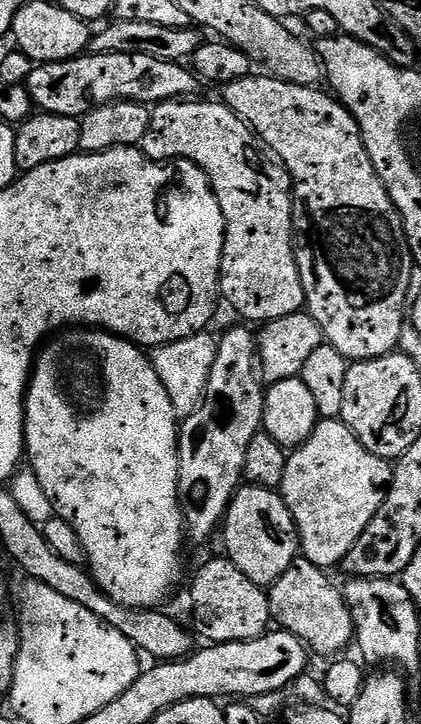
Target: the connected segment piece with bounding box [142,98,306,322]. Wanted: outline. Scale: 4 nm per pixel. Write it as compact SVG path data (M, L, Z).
M183 98L165 100L164 103L158 103L151 109L152 117L150 118L150 126L146 130L142 141L142 151L150 160L157 162L171 162L174 160L189 160L200 167L203 172L208 175L208 181L212 183L214 194L218 198L218 206L222 206L222 214L226 222L226 234L224 235L224 253L222 254L222 262L220 263L220 291L219 295L228 299L228 304L236 312L241 312L248 320L260 320L259 322L267 322L277 320L283 316L289 316L295 312L301 311L305 307L304 287L302 286L302 278L300 271L296 265L296 249L294 247L294 229L292 226L292 177L288 175L288 171L284 169L279 159L274 158L273 153L262 143L259 136L244 123L240 117L236 116L228 105L223 102L211 104L208 100L200 100L201 98Z

